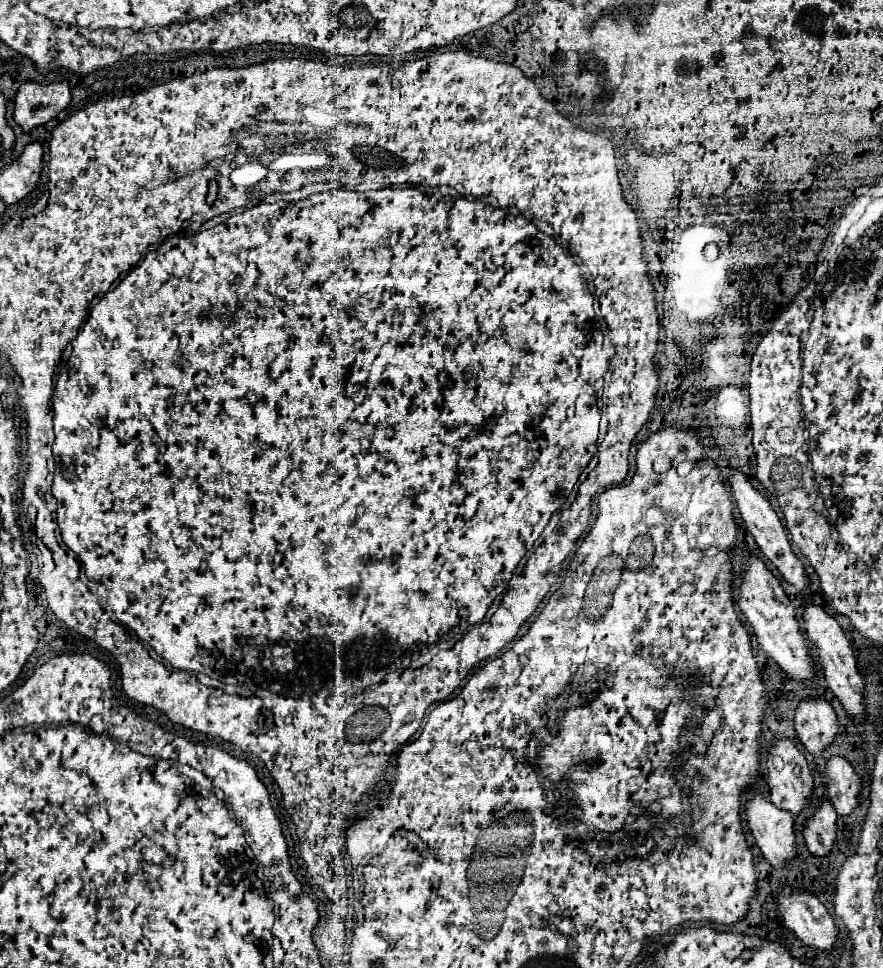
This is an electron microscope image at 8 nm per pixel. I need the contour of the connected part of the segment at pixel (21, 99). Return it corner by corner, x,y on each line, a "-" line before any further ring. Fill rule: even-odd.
67,80
53,84
25,82
15,96
15,122
31,132
37,126
47,124
71,102
71,92

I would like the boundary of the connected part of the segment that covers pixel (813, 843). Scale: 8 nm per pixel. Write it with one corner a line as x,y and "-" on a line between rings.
823,802
821,808
815,812
811,820
807,820
803,836
807,842
807,848
813,856
829,856
833,850
833,844
837,840
837,826
835,826
837,814
831,806
831,802

